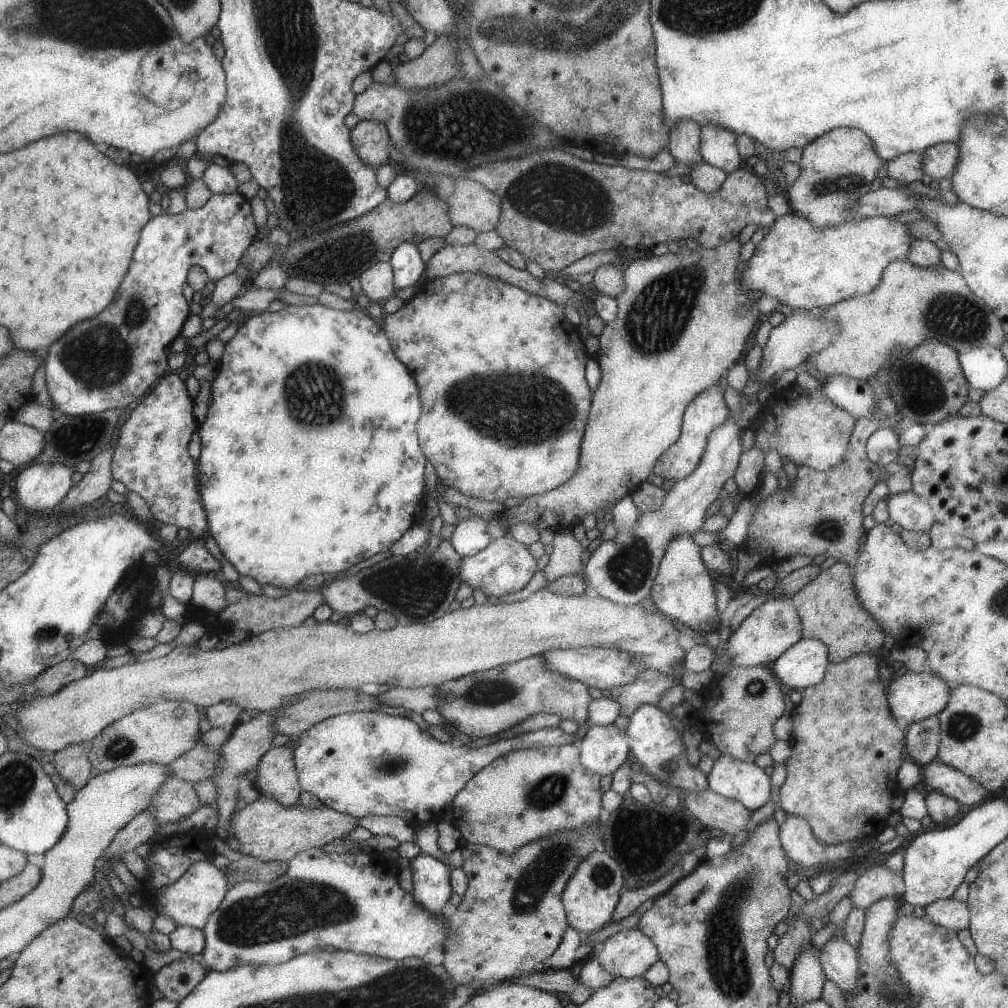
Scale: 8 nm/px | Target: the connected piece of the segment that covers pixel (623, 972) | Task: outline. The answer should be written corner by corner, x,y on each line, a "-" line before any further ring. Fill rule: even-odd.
637,927
608,937
594,951
594,957
612,977
622,978
643,977
659,959
657,946

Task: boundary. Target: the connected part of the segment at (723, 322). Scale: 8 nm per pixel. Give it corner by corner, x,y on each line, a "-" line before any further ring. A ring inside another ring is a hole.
734,237
716,248
698,245
694,250
684,242
680,245
676,254
669,251
662,256
634,259
624,267
626,290
617,298
616,320
607,322
598,336
600,349
595,357
600,364
602,378
594,392
579,468
570,480
554,490
525,498
518,506
505,507
497,519
508,533
520,522
530,522
537,530
572,529
602,508
606,508
605,512
612,510
616,502
631,495
643,482
651,480
659,458
682,436
683,416
688,405
704,390
719,384
720,376
740,358
758,318
758,308
754,308
747,292
740,290
741,280
736,278
742,242
-
744,308
748,308
746,316
740,314

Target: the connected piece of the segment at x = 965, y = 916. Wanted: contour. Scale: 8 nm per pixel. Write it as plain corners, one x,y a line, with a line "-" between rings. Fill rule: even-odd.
954,898
939,899
926,908
928,918
932,922
948,928
948,930
964,930
971,922
971,907
967,902
958,902

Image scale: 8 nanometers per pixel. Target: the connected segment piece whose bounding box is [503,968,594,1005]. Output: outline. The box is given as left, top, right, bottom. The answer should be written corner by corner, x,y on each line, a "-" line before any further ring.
547,968
543,972
533,971
530,974
520,974
518,978
510,978
510,980
504,980
503,982
537,988
550,994
561,994
576,1005
582,1004
594,994
592,988
578,984
578,978
572,975
571,968
560,970

